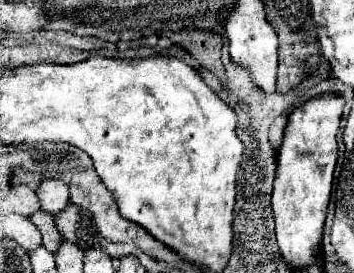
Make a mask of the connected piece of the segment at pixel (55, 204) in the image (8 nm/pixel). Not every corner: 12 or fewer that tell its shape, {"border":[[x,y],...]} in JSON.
{"border":[[43,181],[37,189],[41,209],[61,213],[69,201],[69,187]]}

